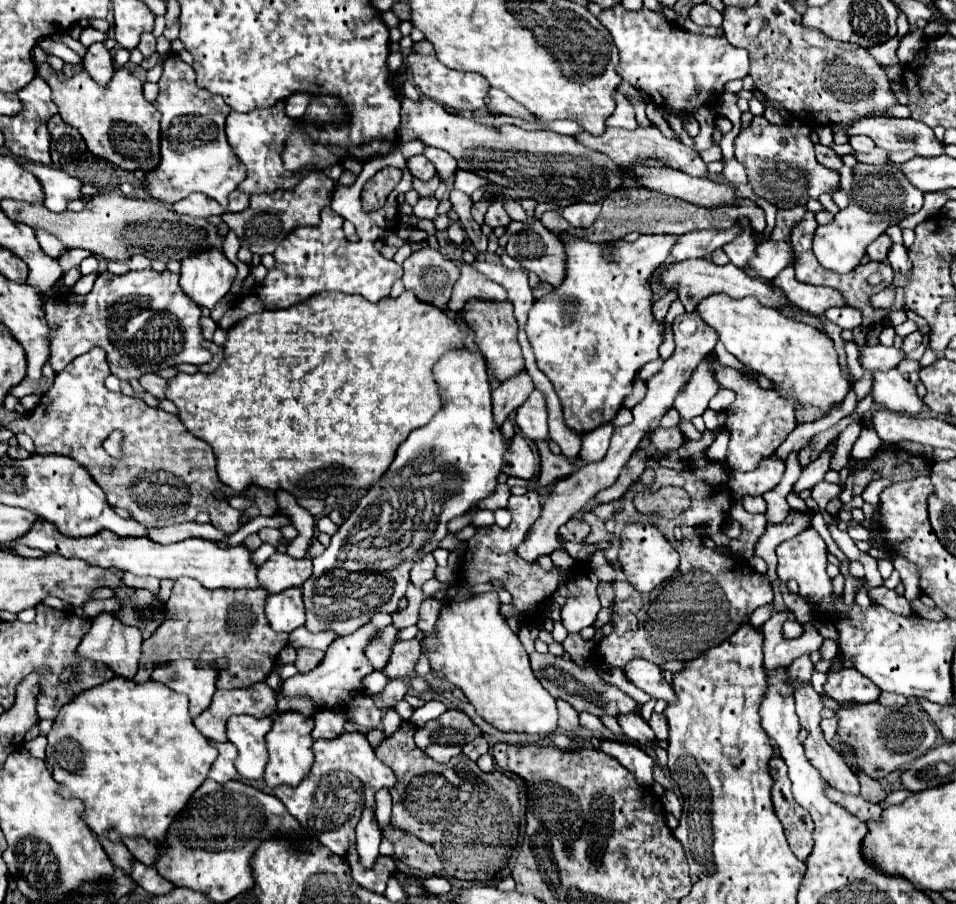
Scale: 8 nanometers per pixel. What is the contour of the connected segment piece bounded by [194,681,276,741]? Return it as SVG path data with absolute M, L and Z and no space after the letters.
M258 681L246 689L218 689L212 705L194 719L194 725L206 739L226 741L226 721L230 715L270 717L276 713L274 689L266 681Z

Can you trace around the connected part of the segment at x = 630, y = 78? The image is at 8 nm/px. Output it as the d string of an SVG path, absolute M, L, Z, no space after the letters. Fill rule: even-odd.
M616 5L604 9L598 21L610 31L620 51L616 73L632 87L648 93L650 99L658 101L656 105L664 105L674 113L694 113L702 105L716 105L728 81L748 75L748 51L732 47L726 37L688 33L658 11L646 7L628 11Z

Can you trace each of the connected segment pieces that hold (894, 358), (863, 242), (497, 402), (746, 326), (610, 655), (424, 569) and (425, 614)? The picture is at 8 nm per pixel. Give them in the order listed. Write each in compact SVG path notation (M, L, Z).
M872 345L864 347L864 353L860 357L860 363L868 371L890 371L898 367L906 359L906 353L896 347L884 347L884 345Z
M854 165L854 185L850 191L850 205L836 213L830 225L820 225L814 235L814 255L820 265L834 273L848 273L866 255L866 247L882 235L890 225L898 223L906 215L918 213L924 203L924 193L916 189L902 169L884 165Z
M526 371L518 373L516 377L510 377L498 389L492 391L492 413L494 413L494 421L496 421L498 429L502 427L506 417L514 409L518 409L520 403L524 403L524 399L530 395L530 391L534 391L534 385Z
M710 295L698 305L698 313L704 323L718 331L724 347L740 363L756 369L772 381L774 391L778 391L780 397L830 411L844 401L854 383L852 375L842 371L834 341L826 333L786 317L776 309L768 309L752 297L734 301L728 299L728 295Z
M708 461L704 467L690 467L684 471L672 471L670 469L670 485L680 485L690 493L692 505L680 515L680 529L682 529L682 543L676 545L676 551L680 553L680 567L676 577L672 575L668 581L664 581L660 587L652 589L652 593L636 593L636 589L626 581L624 573L618 567L618 547L610 547L604 551L606 561L616 569L616 579L614 579L614 613L610 617L612 623L612 633L602 639L598 645L598 655L602 657L604 663L612 663L618 667L624 667L628 659L642 657L646 661L652 661L656 665L662 665L666 661L690 661L702 651L720 645L724 639L728 639L740 623L744 623L750 613L760 607L772 603L772 585L766 581L764 575L760 575L746 559L734 557L734 555L718 555L714 549L704 547L704 539L720 533L722 523L726 519L726 513L732 507L732 493L728 493L728 471L724 463L712 463Z
M428 553L424 555L422 559L418 559L412 567L412 573L410 573L410 581L416 585L416 587L422 587L424 581L432 579L434 577L434 569L436 569L436 561L434 557Z
M426 597L426 599L422 601L422 605L420 605L416 627L418 627L420 631L424 631L424 633L430 633L430 631L434 629L436 619L438 619L438 611L440 611L440 607L442 607L440 601Z

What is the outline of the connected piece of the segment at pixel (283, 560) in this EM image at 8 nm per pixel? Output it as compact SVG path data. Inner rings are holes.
M312 541L308 549L308 559L292 559L286 553L274 553L262 567L258 567L260 587L270 595L280 593L288 587L302 587L302 583L312 575L312 559L324 553L320 541Z

